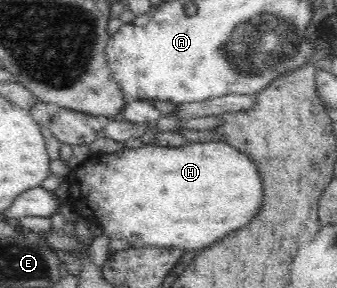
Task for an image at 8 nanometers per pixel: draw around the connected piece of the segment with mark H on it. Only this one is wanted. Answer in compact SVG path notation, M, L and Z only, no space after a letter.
M210 141L203 143L194 143L191 145L183 145L175 148L162 147L153 145L152 143L145 143L139 148L125 148L121 152L115 154L103 154L103 153L90 153L83 161L79 161L77 166L67 165L71 168L71 174L67 176L67 179L62 187L62 199L65 204L77 214L77 217L82 217L89 223L97 223L103 234L111 239L126 240L130 246L157 246L159 248L181 248L183 250L195 250L197 248L205 248L213 242L217 242L219 238L223 238L225 234L229 232L235 232L237 228L245 226L257 212L259 212L259 206L261 206L261 194L263 194L263 188L261 188L261 178L257 174L257 168L253 160L249 159L249 156L242 154L241 151L237 151L235 147L221 143L221 141Z

